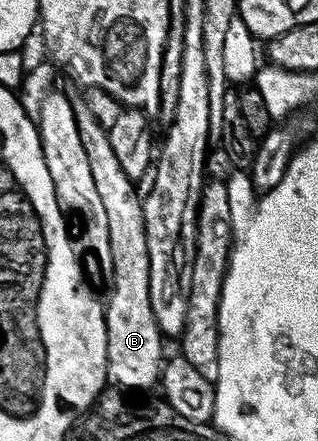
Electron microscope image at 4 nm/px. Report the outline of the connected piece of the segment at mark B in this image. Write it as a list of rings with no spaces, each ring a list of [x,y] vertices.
[[[89,147],[88,161],[90,174],[94,174],[94,186],[98,186],[98,198],[102,198],[102,207],[106,209],[108,252],[112,256],[112,293],[106,299],[104,310],[104,318],[108,321],[108,384],[117,384],[120,388],[155,389],[160,379],[162,361],[165,359],[165,341],[150,306],[143,203],[132,189],[135,188],[133,181],[118,166],[115,154],[101,148]]]

